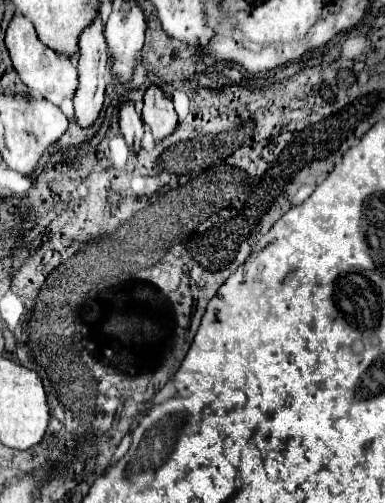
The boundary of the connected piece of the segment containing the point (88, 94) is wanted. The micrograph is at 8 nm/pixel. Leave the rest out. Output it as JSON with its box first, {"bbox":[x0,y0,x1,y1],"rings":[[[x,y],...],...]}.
{"bbox":[74,17,108,129],"rings":[[[100,17],[96,23],[92,23],[88,29],[84,29],[78,45],[80,45],[80,59],[78,59],[76,67],[78,67],[78,75],[80,75],[80,89],[74,95],[74,117],[76,117],[76,123],[82,129],[86,129],[100,117],[100,111],[104,105],[104,91],[106,91],[104,75],[108,71],[108,53],[106,53],[106,39],[104,39],[104,27],[102,27]]]}

